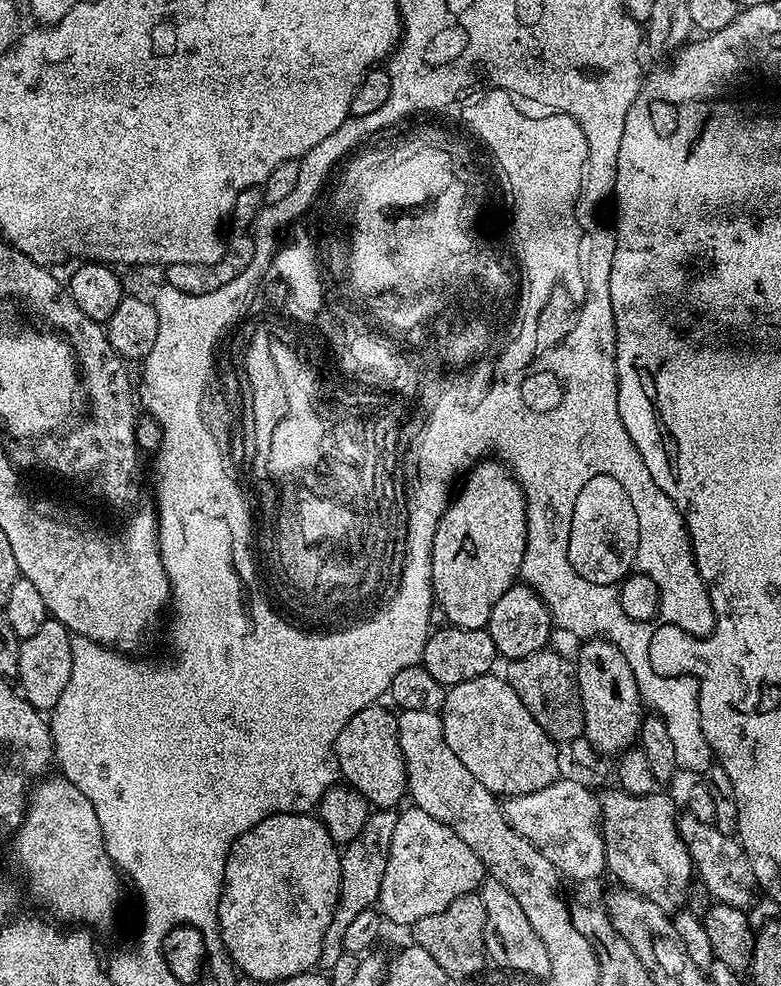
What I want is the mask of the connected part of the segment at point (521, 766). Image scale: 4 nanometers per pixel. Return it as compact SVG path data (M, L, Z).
M489 674L482 678L474 678L470 682L451 685L444 694L444 737L450 742L450 750L458 754L462 766L486 786L486 790L495 792L497 797L521 796L522 794L534 794L534 790L542 790L550 786L561 775L560 756L556 753L557 741L552 740L534 722L530 710L522 706L522 698L514 694L514 690L508 685L507 679Z

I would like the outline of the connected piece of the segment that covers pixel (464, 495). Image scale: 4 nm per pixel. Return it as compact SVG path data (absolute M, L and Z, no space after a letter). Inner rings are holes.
M485 458L473 464L463 480L464 485L461 488L459 485L434 534L432 594L439 611L440 608L444 611L448 619L445 621L449 625L457 628L484 628L490 618L490 610L494 610L494 602L498 602L498 598L502 598L502 594L506 594L506 590L517 583L520 574L528 537L526 498L516 477L495 458Z

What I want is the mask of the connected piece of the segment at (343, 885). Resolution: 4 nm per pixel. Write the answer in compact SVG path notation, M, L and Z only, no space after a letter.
M392 810L369 811L366 826L358 830L358 838L354 838L349 844L343 845L340 865L342 866L342 882L340 883L340 897L338 906L334 910L334 918L330 922L328 937L324 939L324 949L320 955L319 967L331 970L334 962L345 955L344 939L350 922L358 918L360 912L369 911L379 901L382 890L382 874L386 874L386 862L388 861L388 847L394 839L394 826L397 813Z

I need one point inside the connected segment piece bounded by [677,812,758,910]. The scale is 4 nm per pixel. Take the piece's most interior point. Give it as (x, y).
(719, 860)

